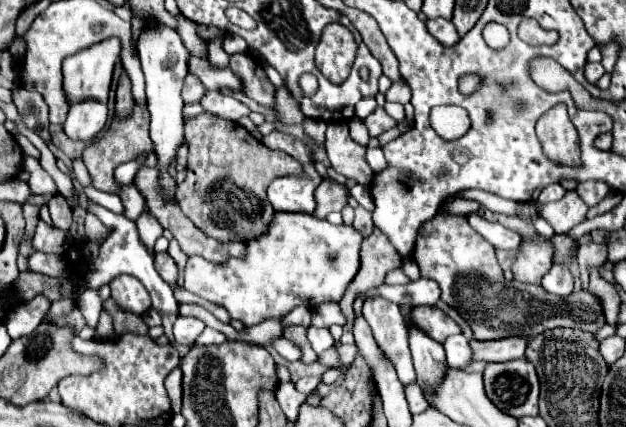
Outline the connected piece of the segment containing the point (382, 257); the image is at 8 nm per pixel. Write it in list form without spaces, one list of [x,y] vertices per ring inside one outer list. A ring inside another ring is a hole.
[[[375,228],[373,234],[363,240],[363,246],[361,246],[361,268],[359,268],[355,280],[351,282],[351,286],[347,288],[347,292],[343,296],[343,302],[341,302],[349,324],[353,322],[353,300],[355,300],[355,294],[359,290],[369,290],[373,286],[383,284],[385,274],[395,270],[395,268],[401,268],[401,262],[403,262],[401,254],[391,246],[391,242],[387,240],[387,236],[381,230]]]

